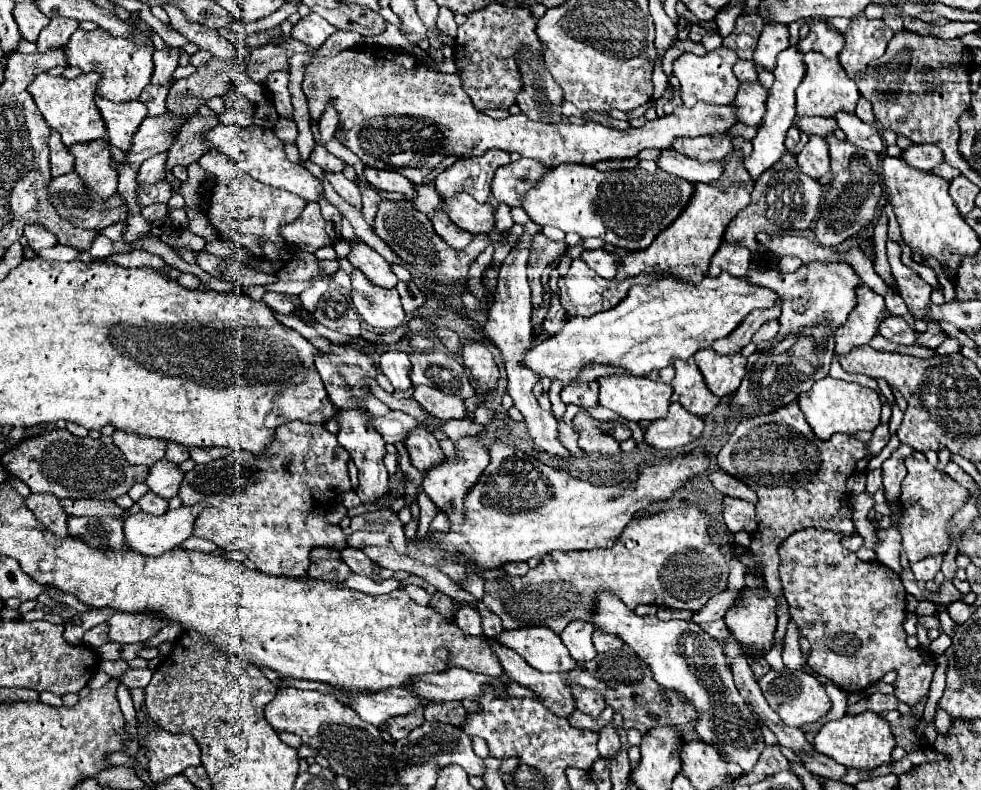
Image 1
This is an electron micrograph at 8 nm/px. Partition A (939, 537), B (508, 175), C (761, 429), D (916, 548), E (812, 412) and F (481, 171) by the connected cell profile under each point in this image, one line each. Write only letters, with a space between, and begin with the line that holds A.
A D
B
C
E
F

